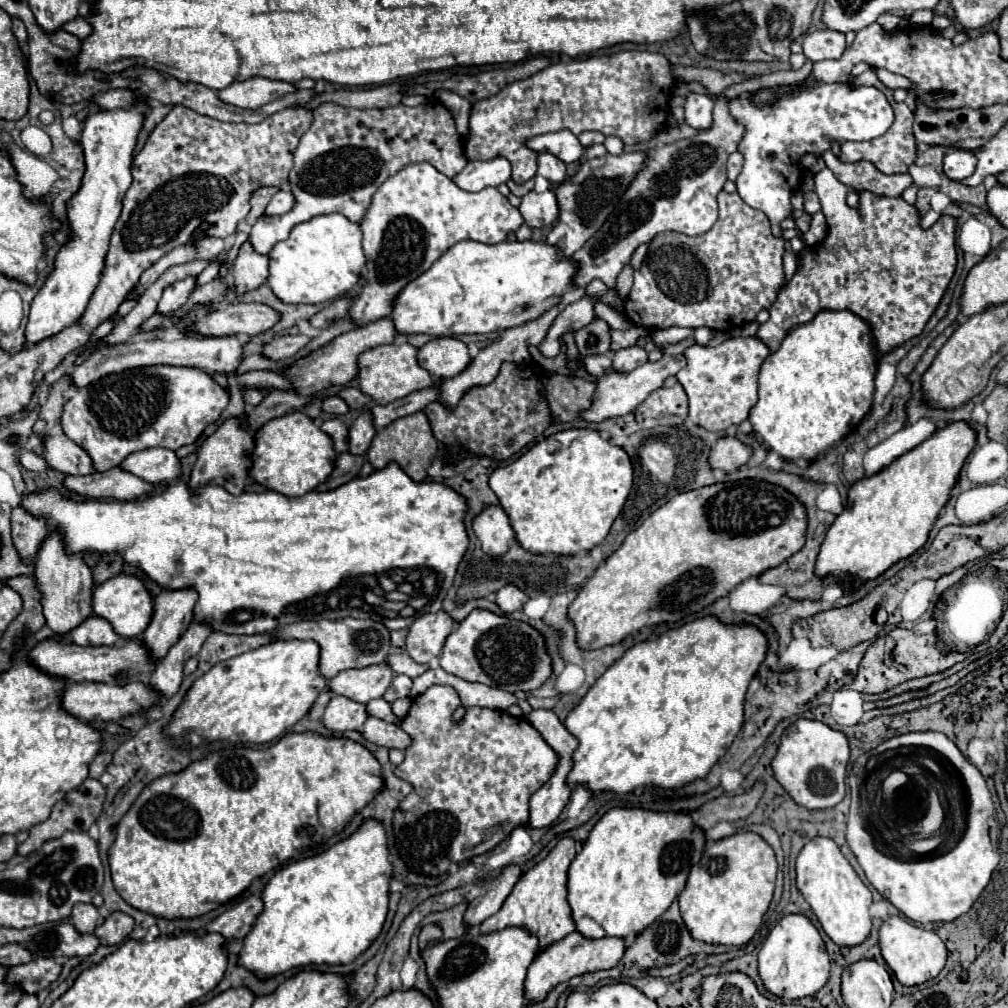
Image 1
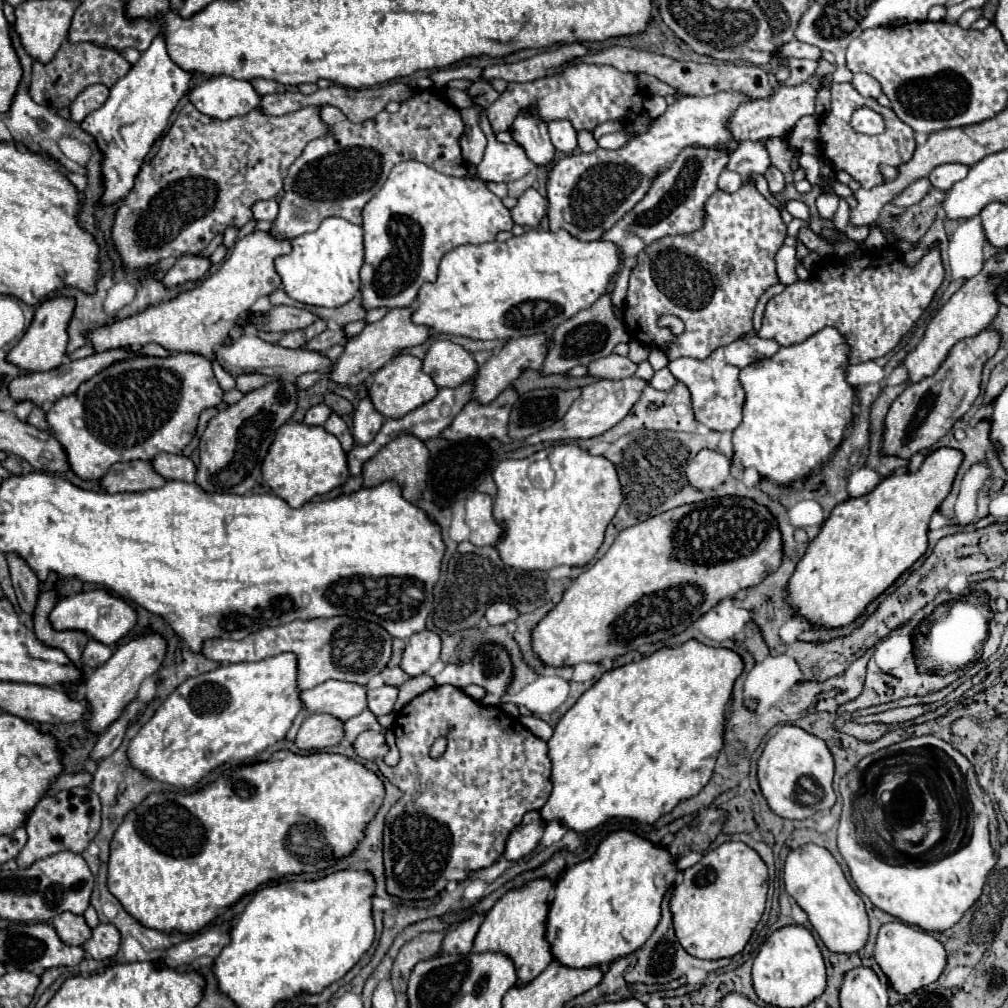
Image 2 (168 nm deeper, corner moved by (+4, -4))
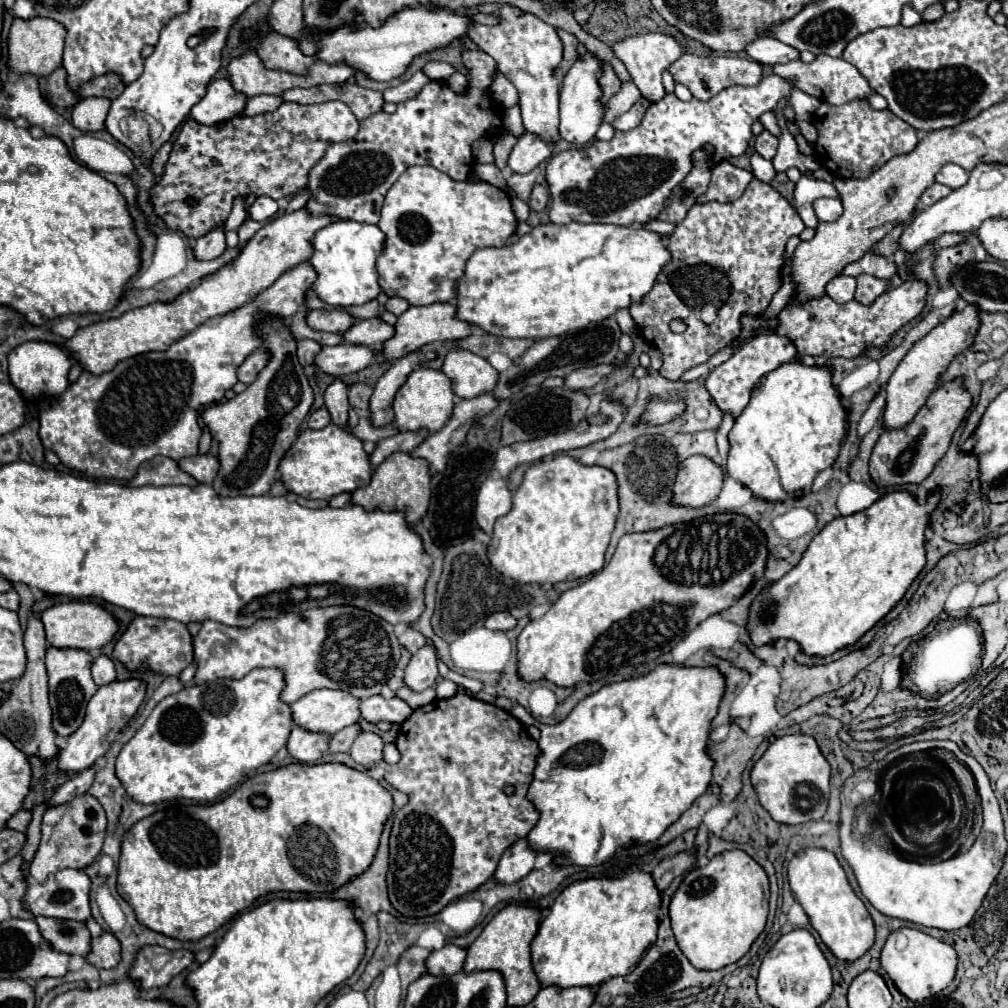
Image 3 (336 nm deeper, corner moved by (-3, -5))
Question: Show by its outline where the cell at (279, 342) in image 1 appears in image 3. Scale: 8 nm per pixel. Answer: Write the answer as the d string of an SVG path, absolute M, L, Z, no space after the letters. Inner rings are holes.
M379 317L355 321L351 329L343 333L343 341L351 345L365 345L365 347L379 347L393 335L393 327L383 323Z

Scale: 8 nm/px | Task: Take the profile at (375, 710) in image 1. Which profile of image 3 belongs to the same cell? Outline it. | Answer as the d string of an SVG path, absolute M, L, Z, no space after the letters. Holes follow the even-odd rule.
M353 723L341 731L337 731L333 737L331 737L331 753L339 753L339 751L349 751L353 741L361 735L361 727L359 723Z

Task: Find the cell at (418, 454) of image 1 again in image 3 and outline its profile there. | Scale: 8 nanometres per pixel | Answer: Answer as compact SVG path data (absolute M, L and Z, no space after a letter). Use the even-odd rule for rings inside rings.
M393 453L373 471L369 485L353 491L353 503L363 505L365 509L379 507L383 511L403 511L407 515L407 521L415 525L425 515L431 496L431 473L427 459L413 457L409 453Z

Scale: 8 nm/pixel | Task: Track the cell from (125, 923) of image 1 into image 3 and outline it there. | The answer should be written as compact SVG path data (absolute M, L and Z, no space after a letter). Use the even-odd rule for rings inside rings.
M103 933L91 941L87 961L99 969L113 969L121 961L121 943L113 933Z

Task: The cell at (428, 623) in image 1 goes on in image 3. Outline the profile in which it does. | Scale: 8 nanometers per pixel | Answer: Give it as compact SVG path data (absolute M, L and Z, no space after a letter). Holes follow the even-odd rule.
M423 645L409 661L405 669L405 685L413 691L423 691L431 685L435 685L439 673L437 673L437 649L433 645Z

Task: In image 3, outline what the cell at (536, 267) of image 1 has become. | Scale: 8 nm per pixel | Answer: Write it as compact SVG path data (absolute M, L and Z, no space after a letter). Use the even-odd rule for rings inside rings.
M599 223L539 225L509 247L477 249L465 265L465 275L455 285L457 319L497 337L543 339L563 335L611 317L617 309L639 301L653 287L661 267L669 261L665 237L641 227L613 227Z

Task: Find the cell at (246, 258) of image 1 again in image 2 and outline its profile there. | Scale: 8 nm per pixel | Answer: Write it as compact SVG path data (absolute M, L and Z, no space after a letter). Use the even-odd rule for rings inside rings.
M254 230L248 236L240 238L230 250L228 258L222 262L222 266L216 272L212 272L208 278L202 278L198 286L184 290L176 298L160 302L158 306L150 306L144 312L138 312L124 320L116 320L110 326L94 328L92 332L86 334L86 338L94 348L94 352L106 352L114 348L126 348L130 352L138 352L146 344L158 344L168 352L198 352L208 360L212 360L220 388L232 390L236 382L212 358L214 356L212 348L216 348L220 342L226 340L232 326L238 324L238 318L246 314L258 298L268 296L280 288L282 280L274 270L274 258L290 254L290 250L292 250L292 240L276 238L272 232Z

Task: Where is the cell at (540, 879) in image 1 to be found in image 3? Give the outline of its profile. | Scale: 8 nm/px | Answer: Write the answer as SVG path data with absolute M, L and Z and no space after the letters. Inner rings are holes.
M509 903L503 907L481 931L481 935L469 945L463 971L497 969L503 973L507 983L507 1005L527 1005L541 989L541 981L533 971L531 961L531 941L535 939L541 923L541 911L537 907L527 907L519 903Z

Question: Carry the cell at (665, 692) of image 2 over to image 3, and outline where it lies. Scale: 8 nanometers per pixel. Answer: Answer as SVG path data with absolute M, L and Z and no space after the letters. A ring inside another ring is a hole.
M661 663L657 665L653 671L649 671L647 675L641 677L631 677L619 683L609 683L603 685L597 693L585 697L583 701L579 701L579 705L569 713L569 717L557 725L544 725L536 720L524 707L519 704L514 705L510 713L523 725L536 726L541 731L541 739L539 739L539 747L541 747L541 755L537 759L537 767L535 767L535 777L533 783L529 787L529 799L533 799L533 805L539 809L541 817L537 821L537 825L533 827L533 831L527 835L527 841L533 849L537 851L553 851L555 853L555 863L575 863L581 867L591 867L591 865L601 865L603 861L611 859L613 853L617 849L621 849L623 845L631 845L631 843L647 843L647 841L655 841L657 837L663 835L663 831L675 823L681 813L685 813L691 803L701 797L709 783L711 783L711 775L713 775L713 759L709 755L707 743L709 743L709 733L711 733L711 721L717 715L719 703L725 695L725 675L715 667L683 667L683 665L667 665Z

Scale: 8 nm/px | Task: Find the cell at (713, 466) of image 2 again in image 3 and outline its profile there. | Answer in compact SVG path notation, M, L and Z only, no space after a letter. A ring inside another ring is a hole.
M705 455L685 459L673 485L673 503L703 507L715 501L723 489L723 477L723 469Z

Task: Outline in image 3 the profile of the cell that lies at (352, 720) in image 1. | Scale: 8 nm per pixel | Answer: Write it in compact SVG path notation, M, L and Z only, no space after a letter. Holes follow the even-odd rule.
M295 725L287 741L287 749L289 749L289 755L293 755L299 763L315 763L329 753L329 741L331 741L331 735L327 733L307 731Z

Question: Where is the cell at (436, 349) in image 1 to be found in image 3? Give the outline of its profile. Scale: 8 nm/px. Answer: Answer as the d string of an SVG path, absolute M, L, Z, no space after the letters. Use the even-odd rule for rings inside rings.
M459 347L445 355L441 371L451 379L453 393L461 399L471 399L493 391L499 377L487 359Z

